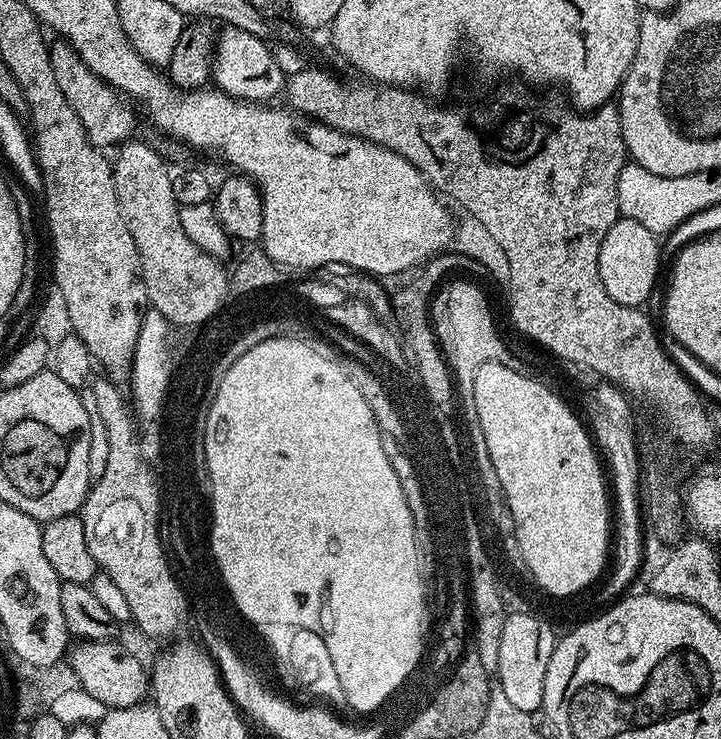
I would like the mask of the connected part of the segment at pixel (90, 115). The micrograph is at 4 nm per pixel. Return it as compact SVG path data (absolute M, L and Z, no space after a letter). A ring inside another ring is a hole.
M63 38L51 41L48 53L50 66L54 69L54 78L58 78L58 86L62 94L66 94L66 102L78 114L88 141L96 148L108 150L108 147L119 146L133 139L132 131L136 128L136 116L128 109L129 101L115 88L111 88L74 50L74 46Z

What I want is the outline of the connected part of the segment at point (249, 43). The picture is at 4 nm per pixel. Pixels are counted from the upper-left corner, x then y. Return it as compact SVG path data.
M225 27L223 31L216 37L211 83L236 100L275 101L275 96L285 91L286 75L272 57L272 48L263 39L245 30Z

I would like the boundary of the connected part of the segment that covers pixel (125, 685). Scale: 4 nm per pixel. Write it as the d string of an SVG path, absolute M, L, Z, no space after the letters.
M115 639L82 640L70 652L70 660L72 656L72 672L76 675L75 683L84 688L85 692L90 694L91 697L104 703L107 709L132 707L143 699L142 694L147 695L150 690L150 676L146 671L146 664L143 664L134 653L127 652L122 645L116 643Z

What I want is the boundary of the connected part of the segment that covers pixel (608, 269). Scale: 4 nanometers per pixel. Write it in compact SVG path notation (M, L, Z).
M623 218L617 220L614 226L610 226L606 238L602 238L602 246L598 250L598 274L602 278L602 286L606 286L606 294L610 294L614 302L622 302L622 306L640 308L647 305L650 295L657 287L660 254L662 255L662 244L657 233L646 230L642 222Z

